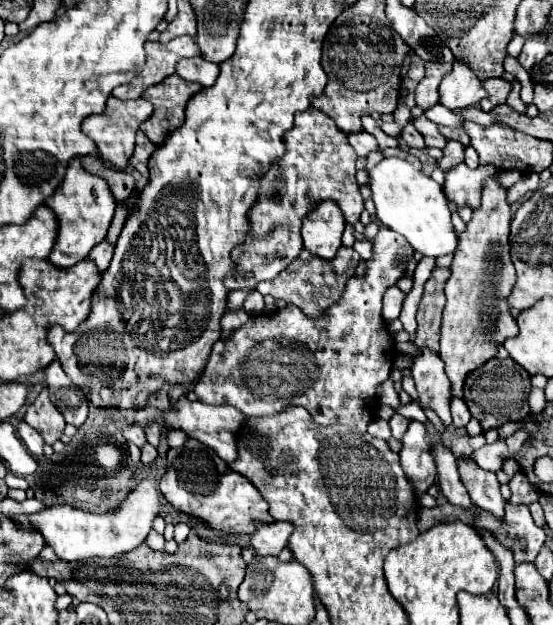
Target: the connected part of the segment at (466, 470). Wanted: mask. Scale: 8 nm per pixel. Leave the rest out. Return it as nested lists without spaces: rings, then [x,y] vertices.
[[[459,459],[457,465],[459,465],[461,483],[467,487],[471,501],[483,511],[489,511],[495,519],[503,519],[507,501],[501,497],[495,473],[479,469],[471,459]]]

